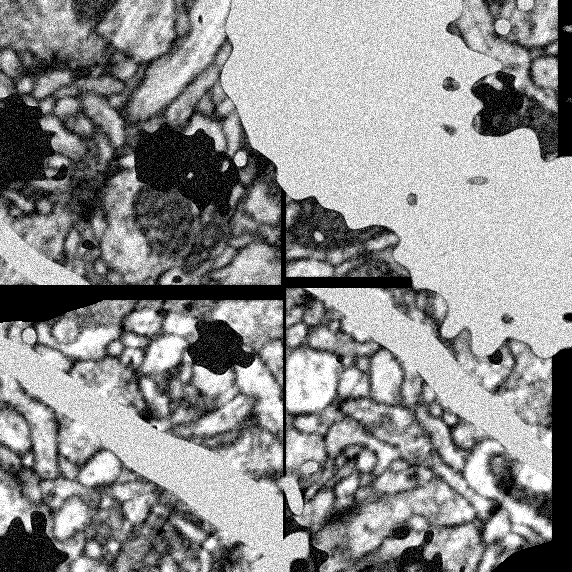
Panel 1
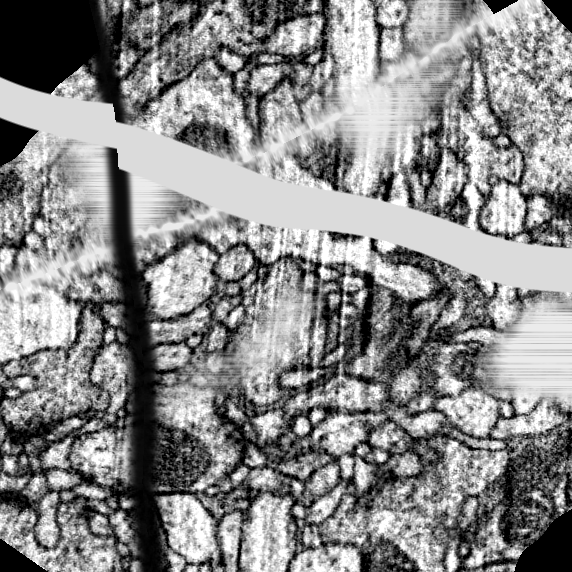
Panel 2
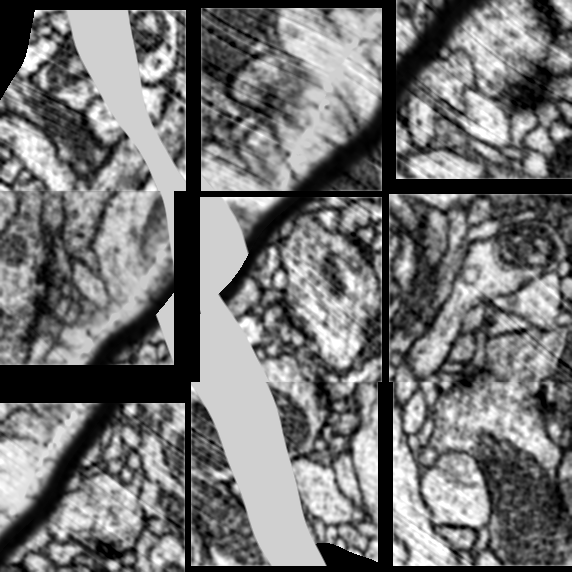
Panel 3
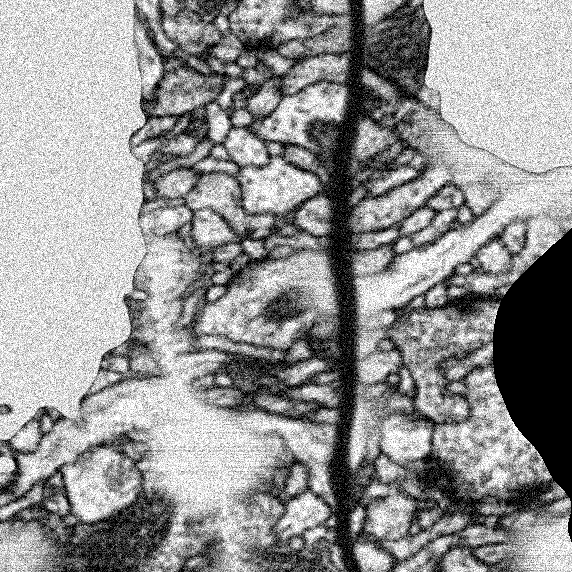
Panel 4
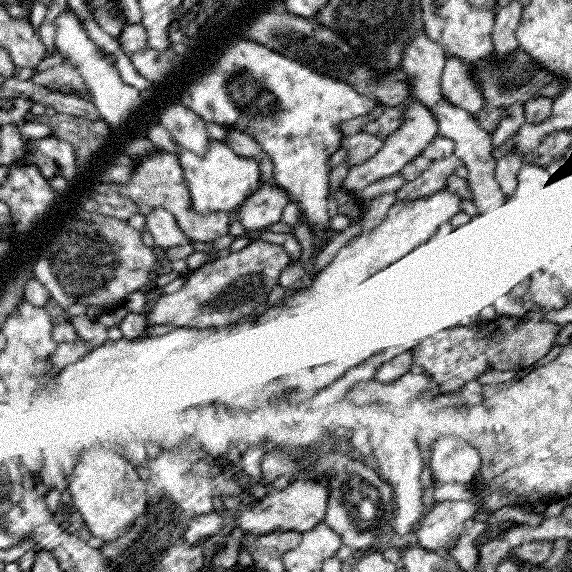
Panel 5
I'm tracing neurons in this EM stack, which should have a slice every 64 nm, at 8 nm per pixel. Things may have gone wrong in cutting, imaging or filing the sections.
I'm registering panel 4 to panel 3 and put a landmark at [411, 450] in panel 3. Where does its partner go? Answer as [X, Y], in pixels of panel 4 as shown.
[132, 433]

